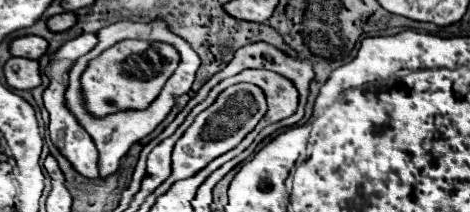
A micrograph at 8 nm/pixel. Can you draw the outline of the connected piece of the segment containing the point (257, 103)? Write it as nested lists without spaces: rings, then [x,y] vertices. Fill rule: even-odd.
[[[238,83],[228,87],[218,99],[202,111],[194,123],[188,127],[188,131],[176,141],[172,163],[210,163],[216,157],[224,155],[226,151],[234,149],[264,117],[266,113],[266,99],[264,93],[250,83]]]

